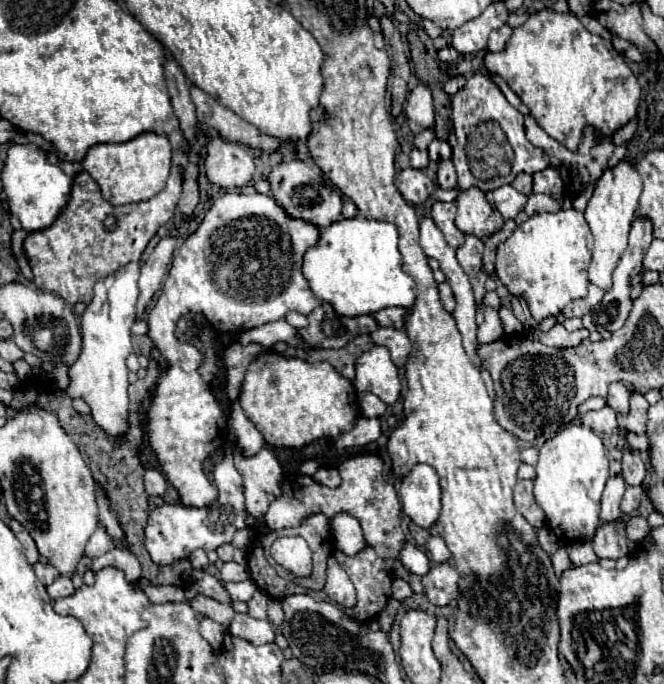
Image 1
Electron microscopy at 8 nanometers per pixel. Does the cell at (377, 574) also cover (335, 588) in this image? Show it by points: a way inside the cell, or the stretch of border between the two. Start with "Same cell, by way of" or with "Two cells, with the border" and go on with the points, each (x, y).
Two cells, with the border (334, 552), (338, 562), (347, 571), (348, 576), (356, 587), (357, 602), (352, 608)

